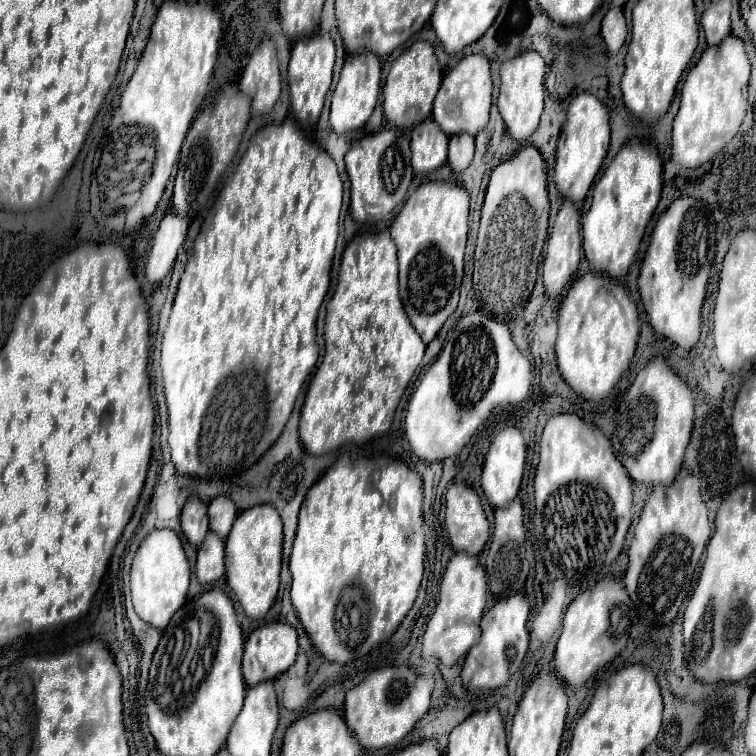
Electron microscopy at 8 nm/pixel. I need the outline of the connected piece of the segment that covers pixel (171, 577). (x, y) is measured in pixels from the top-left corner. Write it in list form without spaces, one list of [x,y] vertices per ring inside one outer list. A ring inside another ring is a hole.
[[[152,530],[136,550],[130,570],[130,590],[136,614],[150,626],[164,630],[174,612],[186,602],[190,584],[190,564],[184,556],[180,538],[172,530]]]

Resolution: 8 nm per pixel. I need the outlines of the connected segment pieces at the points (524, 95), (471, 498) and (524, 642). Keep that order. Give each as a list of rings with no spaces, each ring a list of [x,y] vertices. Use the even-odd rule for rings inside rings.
[[[526,50],[516,58],[500,64],[498,110],[514,140],[524,140],[538,128],[542,108],[544,108],[544,74],[546,74],[544,58],[534,50]]]
[[[456,482],[446,492],[444,524],[454,550],[478,554],[488,542],[488,520],[482,498],[466,482]]]
[[[516,592],[506,598],[500,598],[484,616],[480,622],[482,636],[480,640],[470,648],[464,666],[462,666],[462,684],[468,690],[492,690],[498,686],[504,686],[510,676],[518,670],[518,666],[524,660],[524,654],[528,650],[528,620],[530,604],[528,600]]]

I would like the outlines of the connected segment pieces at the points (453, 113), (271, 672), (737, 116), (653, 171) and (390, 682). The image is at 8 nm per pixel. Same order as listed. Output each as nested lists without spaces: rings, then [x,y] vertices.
[[[468,54],[464,56],[442,80],[442,86],[436,94],[432,118],[448,132],[448,136],[456,132],[468,132],[476,136],[486,124],[492,104],[492,80],[490,80],[490,62],[484,54]]]
[[[270,622],[270,624],[256,628],[244,644],[242,672],[244,672],[246,684],[252,686],[252,684],[260,684],[264,680],[272,680],[272,678],[280,676],[282,672],[286,672],[294,664],[296,654],[298,654],[298,636],[296,636],[296,630],[292,624]]]
[[[730,34],[720,44],[708,46],[696,66],[688,72],[682,96],[680,110],[674,118],[672,130],[672,158],[682,166],[696,168],[718,154],[726,142],[730,142],[746,114],[748,100],[748,78],[750,78],[750,60],[744,48],[744,42]]]
[[[626,142],[604,170],[592,192],[592,206],[582,222],[582,248],[592,270],[624,278],[636,258],[644,230],[658,206],[662,190],[662,158],[650,142]]]
[[[408,666],[378,668],[372,674],[368,674],[358,686],[346,692],[344,702],[346,724],[364,750],[396,746],[428,712],[432,688],[434,678],[430,674],[418,674]]]

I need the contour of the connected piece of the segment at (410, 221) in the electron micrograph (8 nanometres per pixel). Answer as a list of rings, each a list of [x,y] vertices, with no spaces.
[[[442,180],[424,182],[410,194],[390,226],[398,248],[400,298],[424,344],[434,340],[458,304],[468,232],[468,200],[468,192],[458,184]]]

